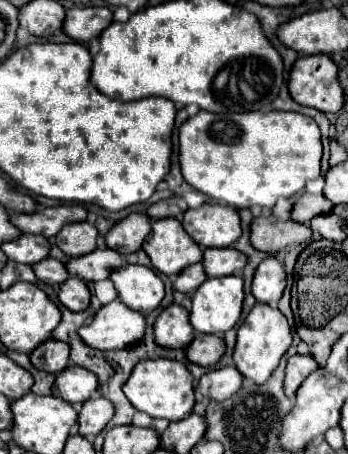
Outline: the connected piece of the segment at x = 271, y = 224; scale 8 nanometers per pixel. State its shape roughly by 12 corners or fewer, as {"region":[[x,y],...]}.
{"region":[[274,215],[256,217],[250,243],[278,253],[312,239],[312,229]]}

